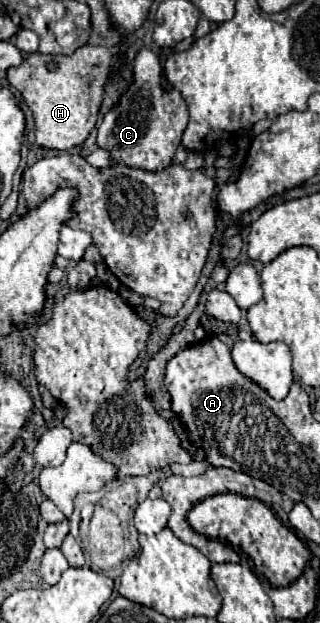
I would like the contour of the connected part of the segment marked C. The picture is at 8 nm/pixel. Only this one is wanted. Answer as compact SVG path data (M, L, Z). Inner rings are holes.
M141 47L133 61L133 81L97 127L97 147L109 151L113 163L143 171L163 171L173 163L187 121L189 109L181 93L163 83L159 55Z

